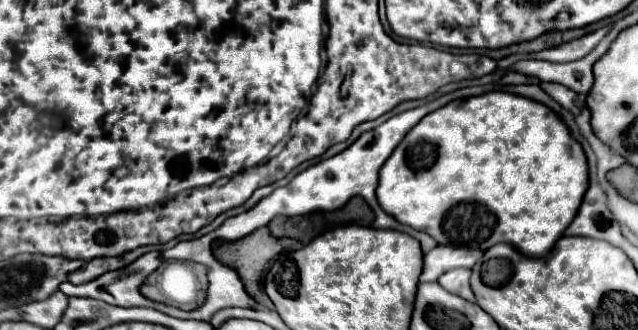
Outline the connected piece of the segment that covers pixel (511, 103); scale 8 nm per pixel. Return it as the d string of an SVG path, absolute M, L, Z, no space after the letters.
M488 92L488 94L466 98L466 100L454 100L446 106L438 108L436 112L424 116L404 136L404 140L396 146L396 150L392 152L388 162L384 162L384 166L380 168L380 184L378 184L376 196L386 214L396 218L400 224L408 224L416 230L430 234L438 244L488 250L490 246L494 246L498 242L508 242L510 246L520 250L520 254L528 254L530 258L542 258L544 254L548 254L548 250L554 246L554 242L570 226L586 188L588 188L588 166L586 166L586 156L582 152L582 146L572 138L566 124L550 108L546 108L544 104L534 102L530 98L524 98L524 96L516 96L516 94L508 94L508 92Z

